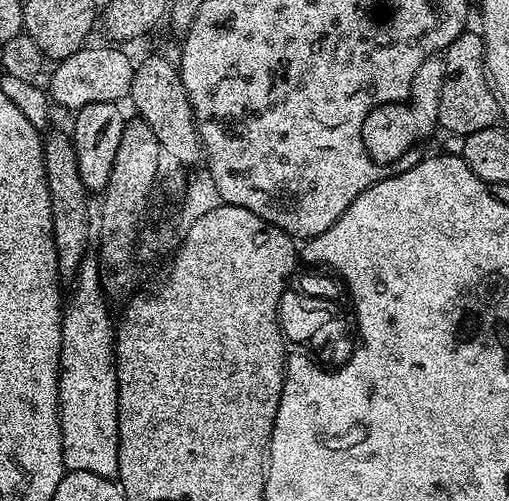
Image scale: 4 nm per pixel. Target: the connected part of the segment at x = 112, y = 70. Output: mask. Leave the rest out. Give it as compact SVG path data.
M85 45L70 57L59 60L52 71L52 80L46 84L46 91L51 102L58 108L65 107L69 113L81 111L86 105L98 105L98 101L120 103L132 93L134 81L134 59L131 59L116 45L110 47L92 47Z

